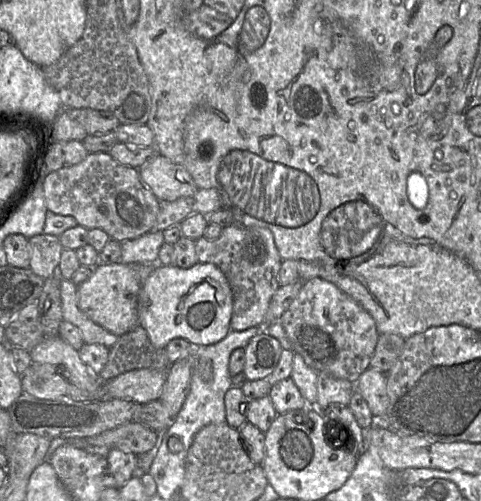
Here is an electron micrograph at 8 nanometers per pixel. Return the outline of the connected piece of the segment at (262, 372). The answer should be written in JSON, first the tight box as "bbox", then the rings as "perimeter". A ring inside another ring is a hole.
{"bbox":[243,332,283,381],"perimeter":[[[263,332],[245,346],[243,373],[249,381],[264,379],[276,368],[283,350],[280,342]]]}

